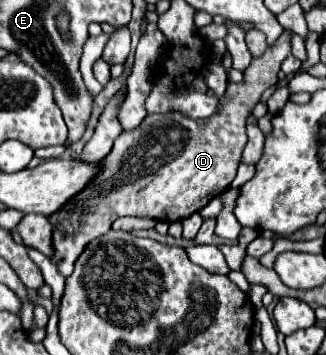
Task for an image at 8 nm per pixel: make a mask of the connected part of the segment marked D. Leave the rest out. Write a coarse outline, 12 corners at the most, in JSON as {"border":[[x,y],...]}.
{"border":[[286,29],[194,121],[148,115],[50,217],[52,263],[116,217],[182,221],[230,187]]}

